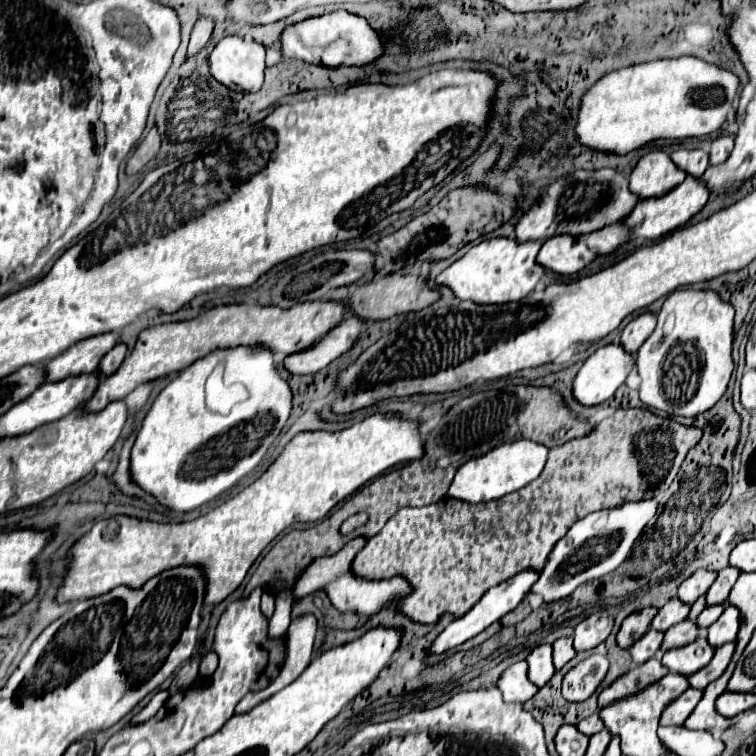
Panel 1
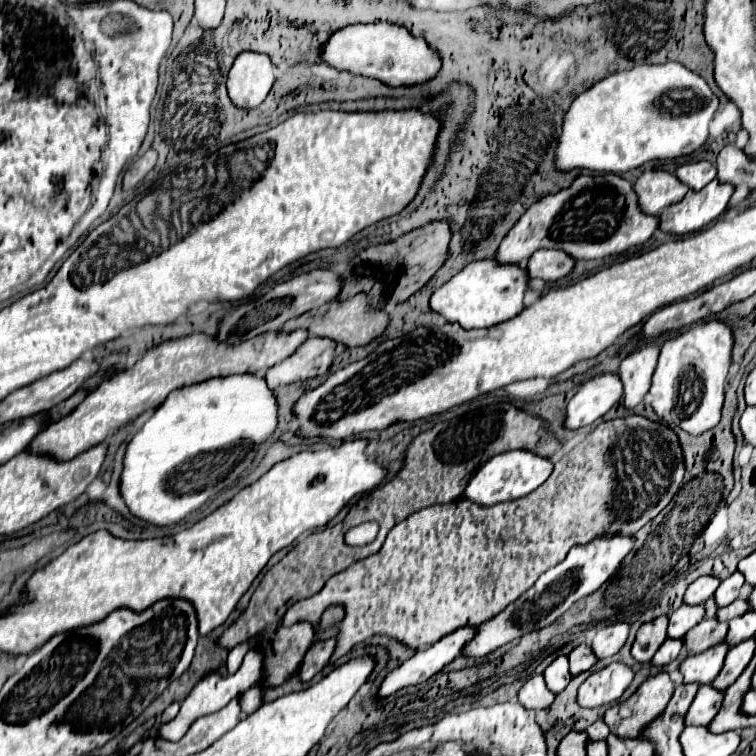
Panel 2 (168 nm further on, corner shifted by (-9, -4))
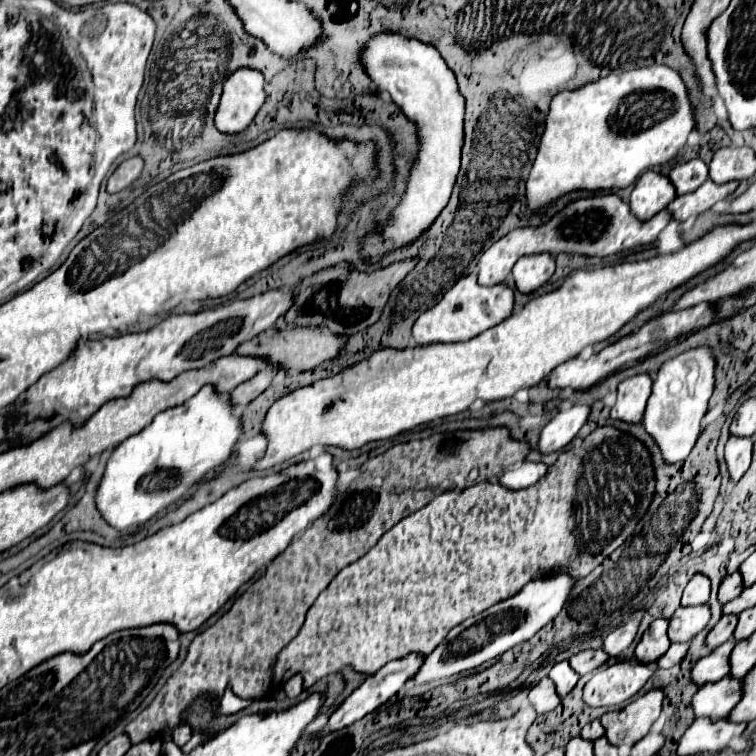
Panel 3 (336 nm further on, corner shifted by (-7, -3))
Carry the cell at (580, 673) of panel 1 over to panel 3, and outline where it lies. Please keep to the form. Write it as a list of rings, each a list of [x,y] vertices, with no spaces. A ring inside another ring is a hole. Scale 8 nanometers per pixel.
[[[637,663],[629,669],[611,665],[595,673],[583,687],[583,701],[589,707],[611,707],[625,703],[635,695],[645,681],[651,677],[651,669],[643,663]]]

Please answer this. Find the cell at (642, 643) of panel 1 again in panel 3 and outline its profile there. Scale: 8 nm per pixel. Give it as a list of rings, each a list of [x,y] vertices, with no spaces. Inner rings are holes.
[[[673,643],[673,645],[667,649],[667,653],[657,659],[657,665],[663,667],[663,669],[667,669],[667,667],[679,663],[679,661],[685,657],[687,649],[689,649],[689,643]]]

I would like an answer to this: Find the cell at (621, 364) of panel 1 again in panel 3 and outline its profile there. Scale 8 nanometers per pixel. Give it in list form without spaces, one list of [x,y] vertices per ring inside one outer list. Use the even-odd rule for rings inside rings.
[[[571,405],[565,411],[559,411],[541,431],[539,449],[543,453],[563,449],[583,427],[591,413],[591,405]]]

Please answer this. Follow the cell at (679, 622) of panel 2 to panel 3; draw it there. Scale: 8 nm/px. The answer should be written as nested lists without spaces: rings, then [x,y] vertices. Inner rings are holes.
[[[691,605],[679,607],[675,615],[669,619],[669,639],[673,643],[691,641],[699,631],[703,631],[709,623],[709,607],[707,605]]]

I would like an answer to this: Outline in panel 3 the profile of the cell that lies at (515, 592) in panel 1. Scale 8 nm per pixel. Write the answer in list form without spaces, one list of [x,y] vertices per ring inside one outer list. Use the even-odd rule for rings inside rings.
[[[405,655],[405,657],[399,659],[399,661],[389,661],[389,663],[387,663],[383,669],[379,669],[375,675],[369,675],[369,677],[365,679],[365,683],[363,683],[361,687],[357,687],[357,689],[341,703],[341,707],[329,717],[327,729],[321,731],[319,735],[325,735],[327,731],[337,731],[337,729],[349,727],[351,723],[363,719],[367,713],[375,711],[379,705],[383,705],[385,701],[389,701],[397,691],[403,689],[403,685],[407,683],[407,679],[411,679],[411,677],[417,675],[419,667],[423,665],[423,657],[425,657],[425,655]]]

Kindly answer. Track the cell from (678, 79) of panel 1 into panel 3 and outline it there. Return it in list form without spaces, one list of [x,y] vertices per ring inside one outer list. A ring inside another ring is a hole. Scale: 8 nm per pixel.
[[[649,65],[625,73],[611,73],[579,89],[557,93],[551,101],[545,133],[527,179],[529,207],[537,211],[555,201],[559,195],[575,189],[607,193],[631,185],[647,169],[669,163],[687,143],[689,133],[695,129],[695,121],[695,107],[691,103],[689,89],[681,75],[667,65]]]

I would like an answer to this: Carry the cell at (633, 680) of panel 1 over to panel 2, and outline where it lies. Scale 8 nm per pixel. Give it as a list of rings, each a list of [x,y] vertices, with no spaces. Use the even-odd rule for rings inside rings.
[[[667,672],[647,678],[639,690],[625,702],[617,702],[605,712],[605,724],[613,734],[627,740],[637,740],[643,730],[667,708],[673,694],[673,682]]]

